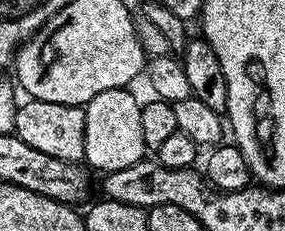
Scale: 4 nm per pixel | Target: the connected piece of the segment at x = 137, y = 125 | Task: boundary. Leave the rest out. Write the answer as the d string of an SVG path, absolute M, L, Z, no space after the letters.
M130 88L101 91L85 106L85 155L83 161L92 170L100 169L106 175L133 167L133 163L144 160L148 152L141 132L141 101L131 94Z

